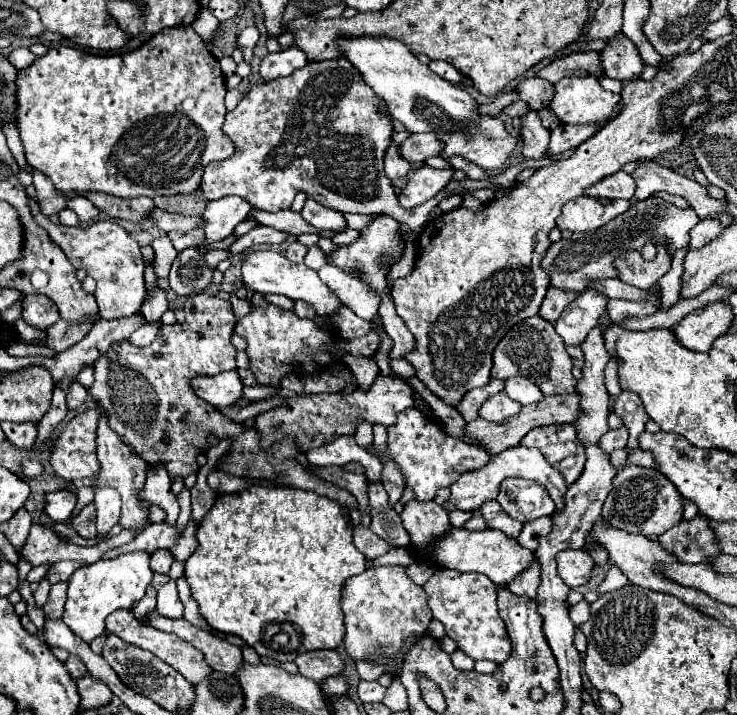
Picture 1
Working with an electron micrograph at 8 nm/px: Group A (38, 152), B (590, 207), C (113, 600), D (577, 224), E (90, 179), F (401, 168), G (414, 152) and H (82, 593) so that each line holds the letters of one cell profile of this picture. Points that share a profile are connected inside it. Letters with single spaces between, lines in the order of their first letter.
A E
B D
C H
F
G

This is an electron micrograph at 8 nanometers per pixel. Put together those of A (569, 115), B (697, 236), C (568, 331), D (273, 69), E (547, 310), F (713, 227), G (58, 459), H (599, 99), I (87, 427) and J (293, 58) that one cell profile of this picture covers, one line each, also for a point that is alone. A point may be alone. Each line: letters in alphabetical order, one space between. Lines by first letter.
A H
B F
C
D J
E
G I

